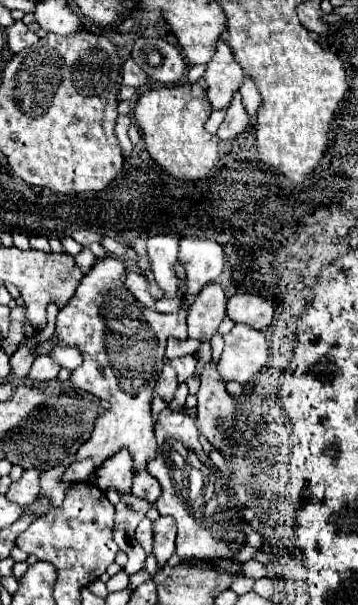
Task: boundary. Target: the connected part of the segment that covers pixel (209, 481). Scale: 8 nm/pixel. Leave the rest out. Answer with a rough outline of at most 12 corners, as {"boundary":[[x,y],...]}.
{"boundary":[[161,411],[147,471],[177,521],[177,555],[237,559],[245,519],[199,443]]}

